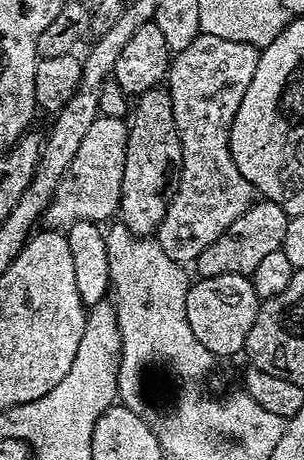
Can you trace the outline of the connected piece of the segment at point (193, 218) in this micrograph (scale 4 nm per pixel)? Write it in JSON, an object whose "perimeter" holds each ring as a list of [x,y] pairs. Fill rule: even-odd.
{"perimeter":[[[200,32],[189,44],[189,48],[178,51],[172,57],[171,70],[165,79],[166,89],[171,92],[173,100],[173,116],[177,120],[177,132],[181,136],[181,152],[183,153],[183,171],[179,173],[179,184],[175,187],[175,195],[167,205],[165,220],[161,220],[157,231],[159,247],[174,262],[180,264],[194,263],[197,256],[237,216],[241,216],[257,201],[257,191],[237,168],[231,155],[231,129],[233,120],[237,116],[237,108],[241,108],[241,100],[245,100],[245,91],[253,81],[253,74],[257,72],[260,47],[248,42],[237,40],[221,40],[221,36],[209,36]]]}

